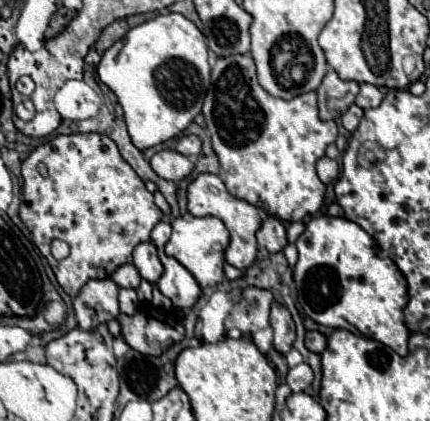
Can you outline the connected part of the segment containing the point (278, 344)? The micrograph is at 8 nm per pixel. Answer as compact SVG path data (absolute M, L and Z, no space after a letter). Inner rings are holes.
M272 307L270 325L274 329L274 349L282 355L288 355L296 335L294 335L294 321L286 311L286 307Z

